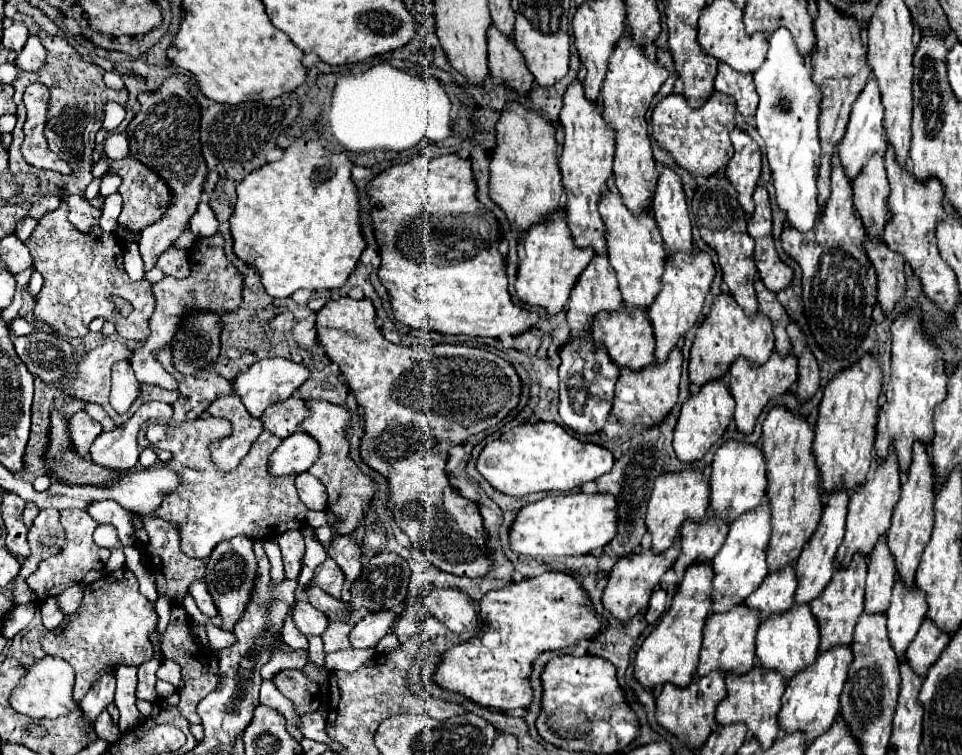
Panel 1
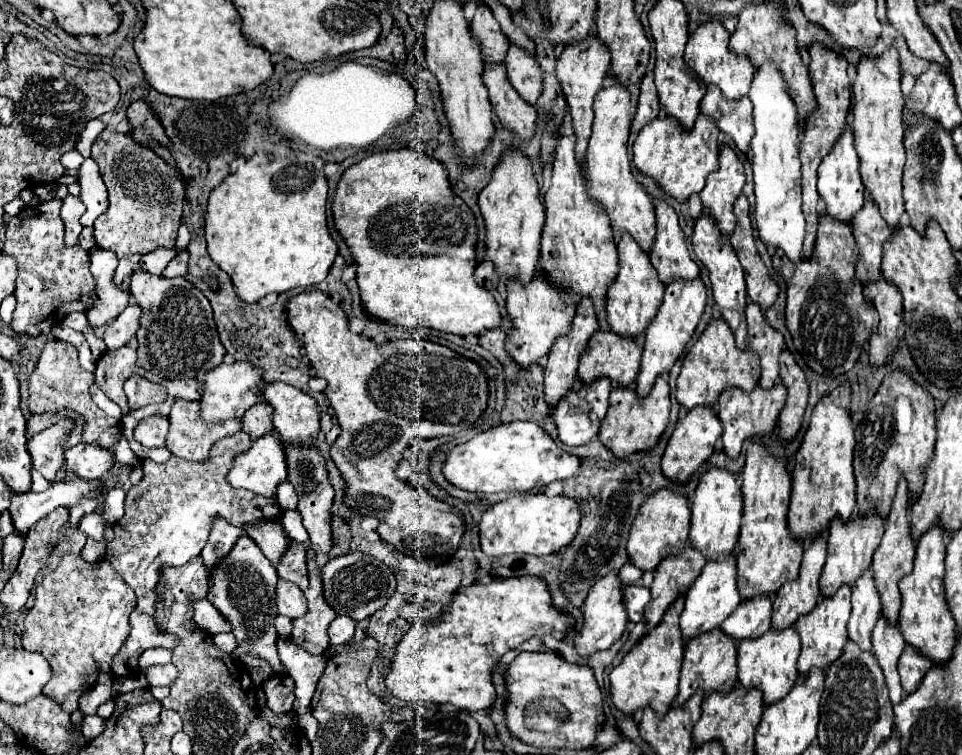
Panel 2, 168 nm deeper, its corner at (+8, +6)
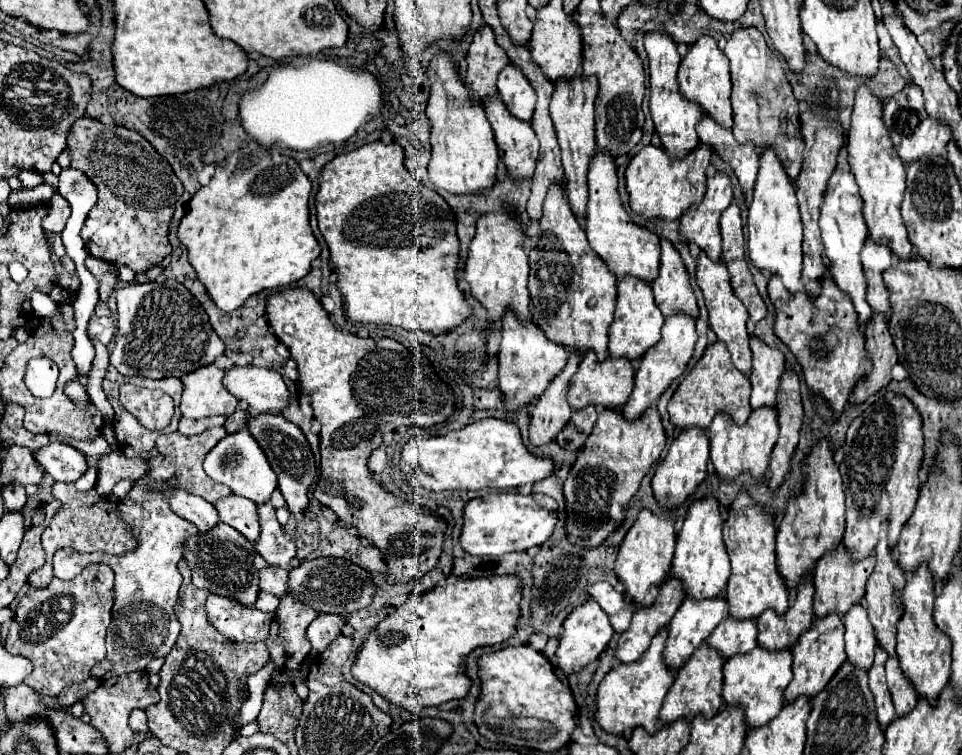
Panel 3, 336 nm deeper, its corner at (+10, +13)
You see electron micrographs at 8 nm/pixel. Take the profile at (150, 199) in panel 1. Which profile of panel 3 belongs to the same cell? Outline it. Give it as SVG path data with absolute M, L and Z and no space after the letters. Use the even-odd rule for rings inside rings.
M87 116L77 120L77 124L73 124L67 144L73 154L71 166L85 172L99 190L99 200L91 208L85 220L85 226L81 230L81 236L85 240L89 254L101 260L109 260L115 266L129 264L137 272L163 262L163 258L171 252L169 238L167 238L169 224L175 212L177 198L183 194L183 184L175 176L171 164L141 134L121 128L121 126L109 128L103 122L95 118L87 118Z

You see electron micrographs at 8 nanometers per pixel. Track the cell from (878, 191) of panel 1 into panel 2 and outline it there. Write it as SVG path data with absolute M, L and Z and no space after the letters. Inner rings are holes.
M865 199L863 211L853 217L853 237L859 247L857 275L865 287L867 283L881 277L883 243L887 243L887 239L891 237L891 229L869 199Z

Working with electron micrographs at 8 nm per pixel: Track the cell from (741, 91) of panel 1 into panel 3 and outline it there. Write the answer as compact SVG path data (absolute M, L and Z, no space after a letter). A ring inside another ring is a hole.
M703 112L701 120L697 122L697 134L703 144L719 152L719 156L731 164L743 186L743 192L751 190L759 168L759 156L753 144L739 144L733 132L717 124L717 120L713 120L713 116L709 116L707 112Z

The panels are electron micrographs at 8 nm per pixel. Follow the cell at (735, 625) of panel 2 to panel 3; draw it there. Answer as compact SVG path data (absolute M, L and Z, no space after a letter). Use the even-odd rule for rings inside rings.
M729 616L717 624L705 642L711 648L717 648L723 658L749 652L757 646L757 624L751 618L737 620Z

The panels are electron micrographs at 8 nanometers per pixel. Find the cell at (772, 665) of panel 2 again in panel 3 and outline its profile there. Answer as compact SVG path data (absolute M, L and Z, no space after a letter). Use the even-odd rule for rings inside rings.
M763 646L753 648L753 652L741 654L741 656L731 656L725 660L723 666L723 700L727 704L743 704L745 706L745 716L749 726L757 724L767 724L777 712L783 708L785 698L783 692L787 684L791 682L791 648L779 648L779 650L767 650Z

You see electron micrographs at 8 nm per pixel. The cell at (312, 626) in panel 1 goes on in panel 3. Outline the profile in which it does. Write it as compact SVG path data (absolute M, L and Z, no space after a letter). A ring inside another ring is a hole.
M265 568L261 570L259 576L259 588L267 594L273 594L277 598L283 598L287 594L287 582L289 582L289 572L283 568Z

